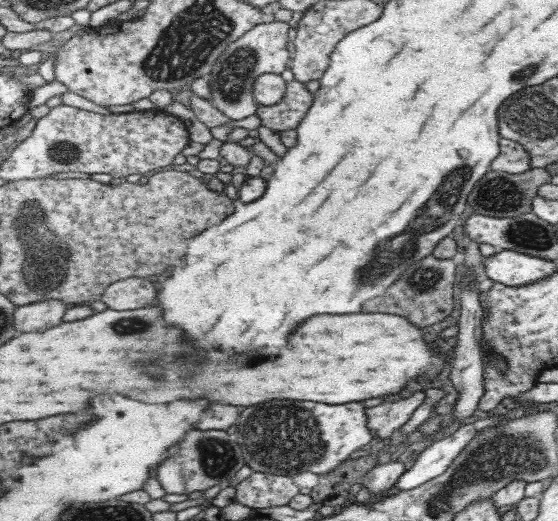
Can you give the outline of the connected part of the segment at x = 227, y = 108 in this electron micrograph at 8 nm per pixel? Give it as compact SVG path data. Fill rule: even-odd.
M268 19L255 25L220 55L209 74L212 94L210 101L217 110L232 120L244 119L256 113L257 107L252 91L256 78L263 73L281 74L290 66L288 47L286 47L288 28L288 22Z

